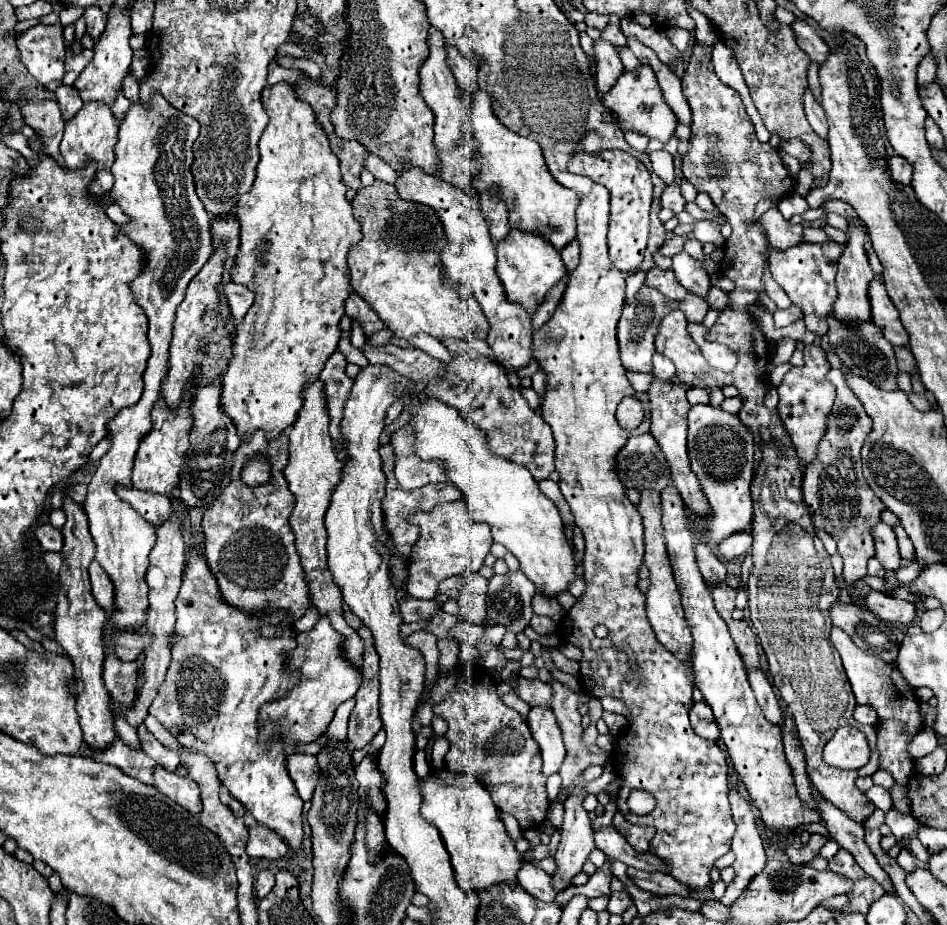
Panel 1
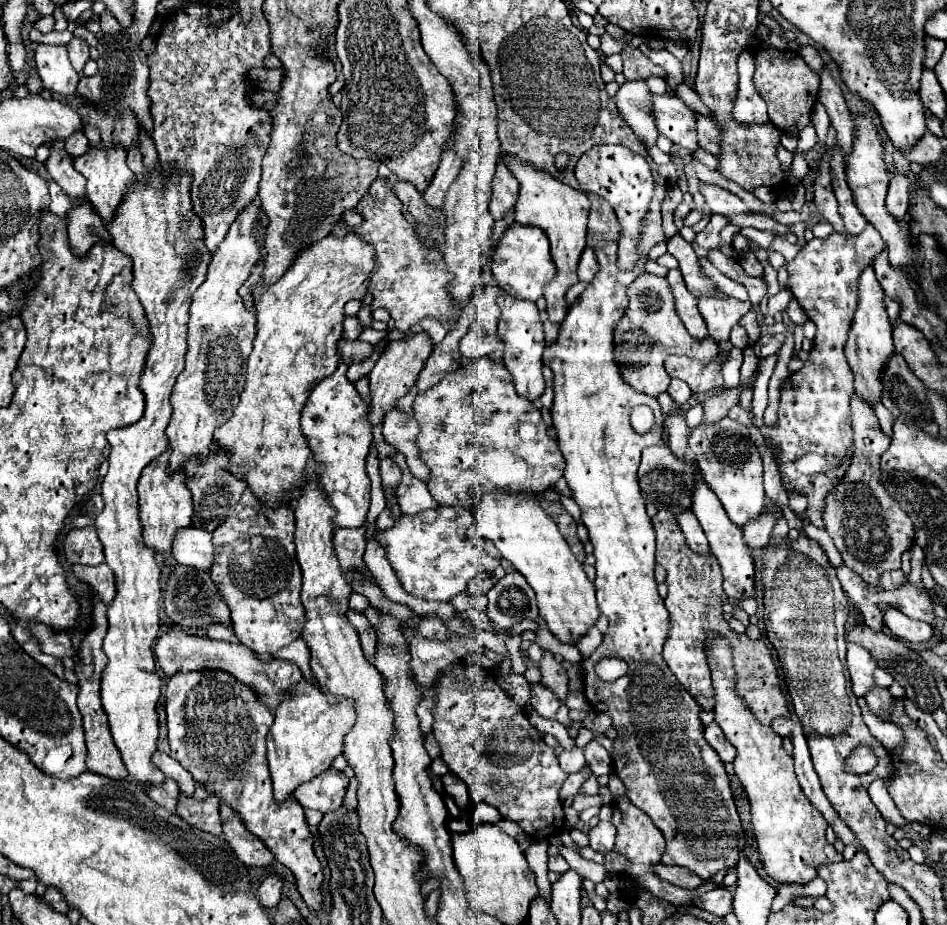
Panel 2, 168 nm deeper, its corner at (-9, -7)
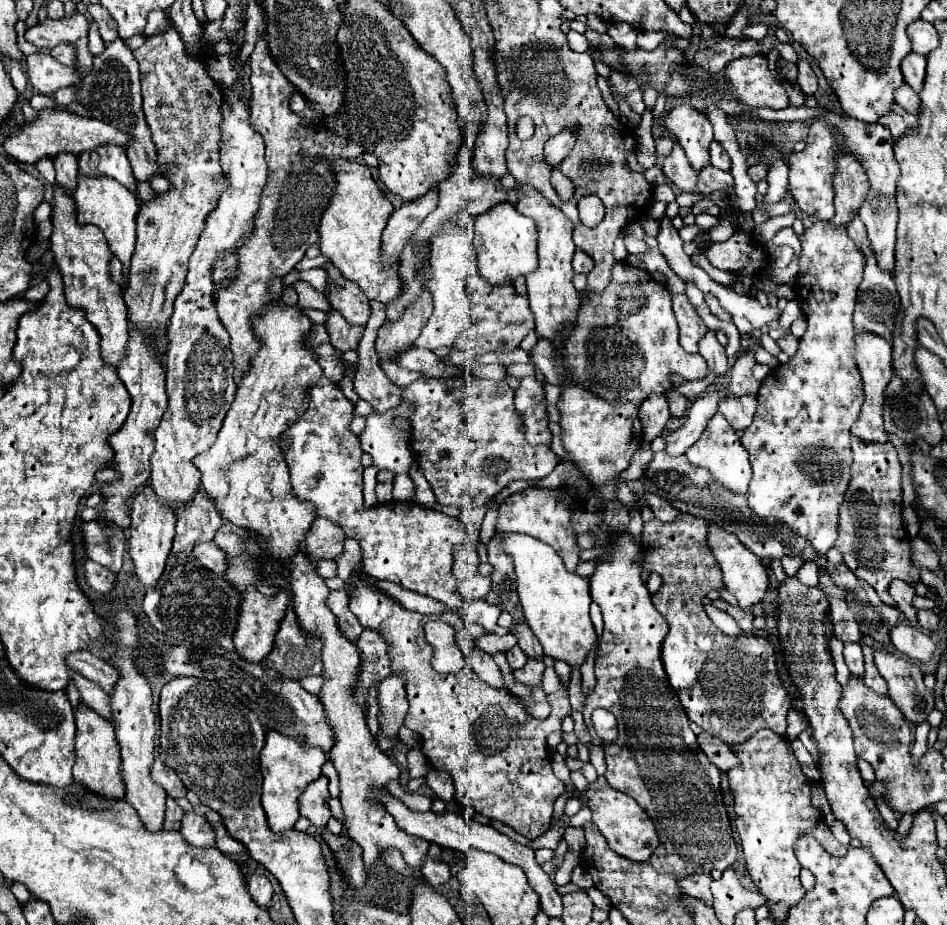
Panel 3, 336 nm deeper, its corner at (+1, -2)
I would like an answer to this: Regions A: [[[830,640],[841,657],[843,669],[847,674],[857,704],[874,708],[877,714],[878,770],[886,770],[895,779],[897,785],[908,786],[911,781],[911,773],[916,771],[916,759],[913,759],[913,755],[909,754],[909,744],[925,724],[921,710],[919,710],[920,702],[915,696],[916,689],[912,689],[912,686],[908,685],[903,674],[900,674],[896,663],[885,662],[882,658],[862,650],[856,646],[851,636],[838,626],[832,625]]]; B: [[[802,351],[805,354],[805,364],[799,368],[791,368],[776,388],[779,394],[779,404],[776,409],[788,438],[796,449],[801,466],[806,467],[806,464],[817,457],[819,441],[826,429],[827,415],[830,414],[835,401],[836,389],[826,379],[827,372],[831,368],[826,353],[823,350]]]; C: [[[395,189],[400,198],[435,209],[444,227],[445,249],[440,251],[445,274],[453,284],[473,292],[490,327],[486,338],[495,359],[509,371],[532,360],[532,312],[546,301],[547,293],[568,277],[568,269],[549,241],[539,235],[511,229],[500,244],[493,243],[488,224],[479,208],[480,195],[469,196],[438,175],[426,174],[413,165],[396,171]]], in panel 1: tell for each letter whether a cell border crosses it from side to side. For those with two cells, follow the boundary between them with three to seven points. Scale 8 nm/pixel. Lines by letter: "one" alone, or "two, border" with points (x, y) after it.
A: one
B: one
C: two, border (496, 245), (494, 270), (504, 289), (504, 296), (509, 301), (520, 305), (531, 313)

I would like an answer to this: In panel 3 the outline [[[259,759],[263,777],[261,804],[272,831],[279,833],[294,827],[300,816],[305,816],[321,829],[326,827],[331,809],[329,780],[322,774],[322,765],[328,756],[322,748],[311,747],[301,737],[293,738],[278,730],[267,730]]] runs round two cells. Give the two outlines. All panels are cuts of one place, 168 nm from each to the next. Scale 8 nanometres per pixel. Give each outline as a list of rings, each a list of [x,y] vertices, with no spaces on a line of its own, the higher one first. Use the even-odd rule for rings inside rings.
[[[278,730],[265,731],[265,741],[260,752],[260,771],[263,777],[261,786],[261,804],[266,813],[267,823],[272,831],[279,833],[295,826],[301,816],[297,800],[299,793],[318,779],[322,774],[322,765],[328,756],[322,748],[311,747],[305,739],[287,736]]]
[[[321,776],[310,781],[310,784],[299,793],[297,804],[301,816],[305,816],[311,824],[323,829],[331,818],[329,805],[330,792],[328,790],[328,778]]]

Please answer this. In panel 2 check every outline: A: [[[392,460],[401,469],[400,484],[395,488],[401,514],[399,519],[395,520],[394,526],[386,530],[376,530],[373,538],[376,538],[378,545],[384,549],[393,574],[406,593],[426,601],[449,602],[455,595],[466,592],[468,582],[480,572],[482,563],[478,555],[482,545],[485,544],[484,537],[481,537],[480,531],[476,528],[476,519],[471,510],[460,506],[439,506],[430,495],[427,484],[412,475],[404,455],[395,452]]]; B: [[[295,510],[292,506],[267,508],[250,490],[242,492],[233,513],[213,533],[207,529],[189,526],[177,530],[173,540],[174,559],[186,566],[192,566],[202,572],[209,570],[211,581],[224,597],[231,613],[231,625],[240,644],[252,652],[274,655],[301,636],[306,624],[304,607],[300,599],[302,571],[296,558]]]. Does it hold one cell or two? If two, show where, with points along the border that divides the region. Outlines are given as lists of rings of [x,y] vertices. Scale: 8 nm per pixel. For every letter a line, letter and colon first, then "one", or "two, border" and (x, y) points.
A: two, border (439, 506), (412, 514), (401, 514)
B: two, border (212, 533), (214, 563), (210, 570)

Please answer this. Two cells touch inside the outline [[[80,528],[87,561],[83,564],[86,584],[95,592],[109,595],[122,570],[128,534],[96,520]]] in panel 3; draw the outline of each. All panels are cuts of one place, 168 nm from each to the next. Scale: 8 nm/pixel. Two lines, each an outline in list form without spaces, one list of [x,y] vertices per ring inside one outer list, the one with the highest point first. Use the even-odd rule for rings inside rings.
[[[96,520],[84,522],[80,528],[86,559],[105,566],[115,574],[122,570],[128,534]]]
[[[87,560],[83,564],[82,571],[86,575],[85,582],[87,586],[90,586],[89,588],[92,588],[100,595],[105,594],[108,596],[118,579],[117,574],[91,560]]]

